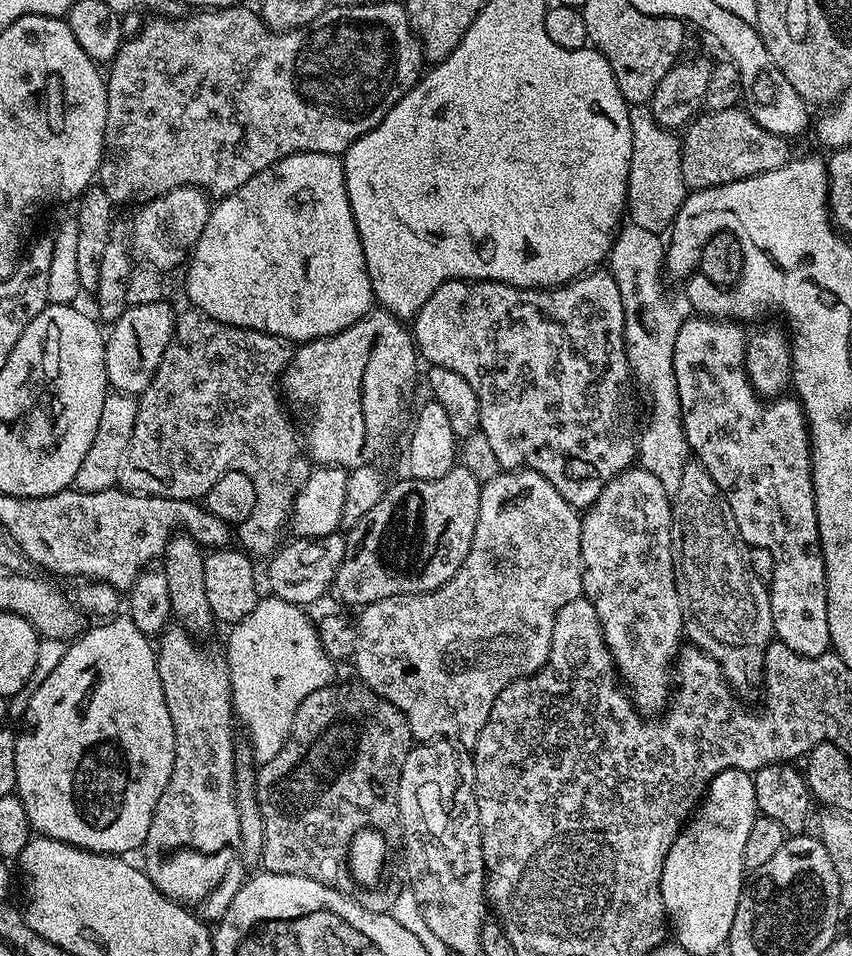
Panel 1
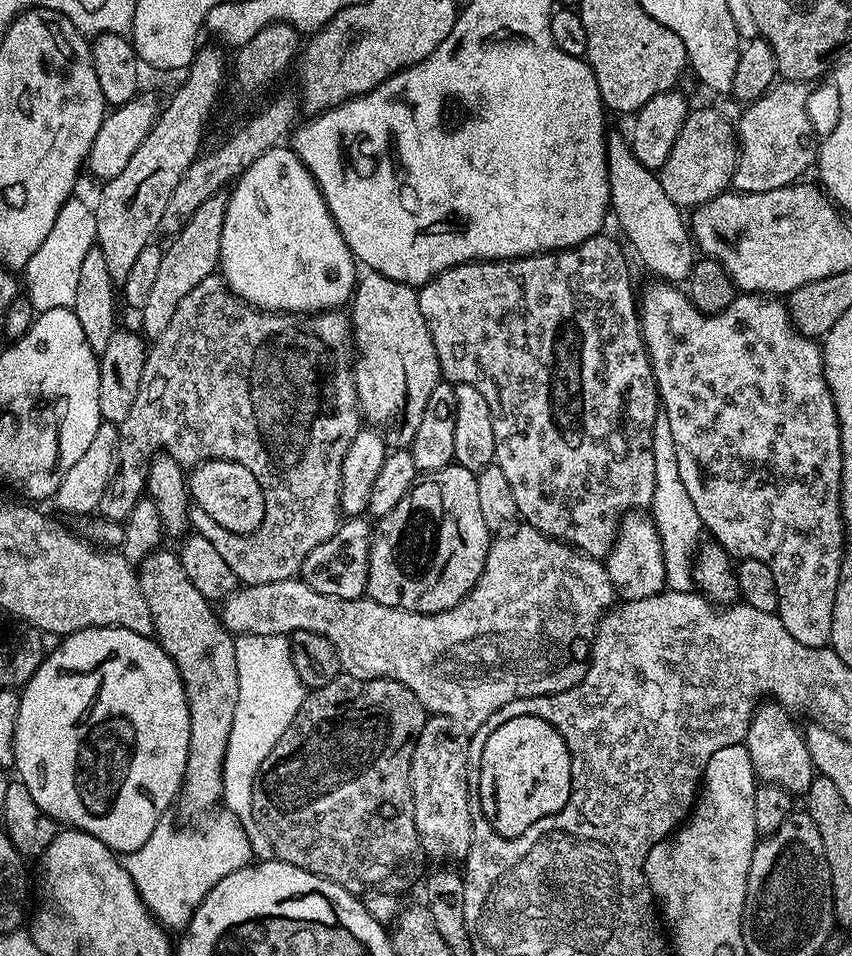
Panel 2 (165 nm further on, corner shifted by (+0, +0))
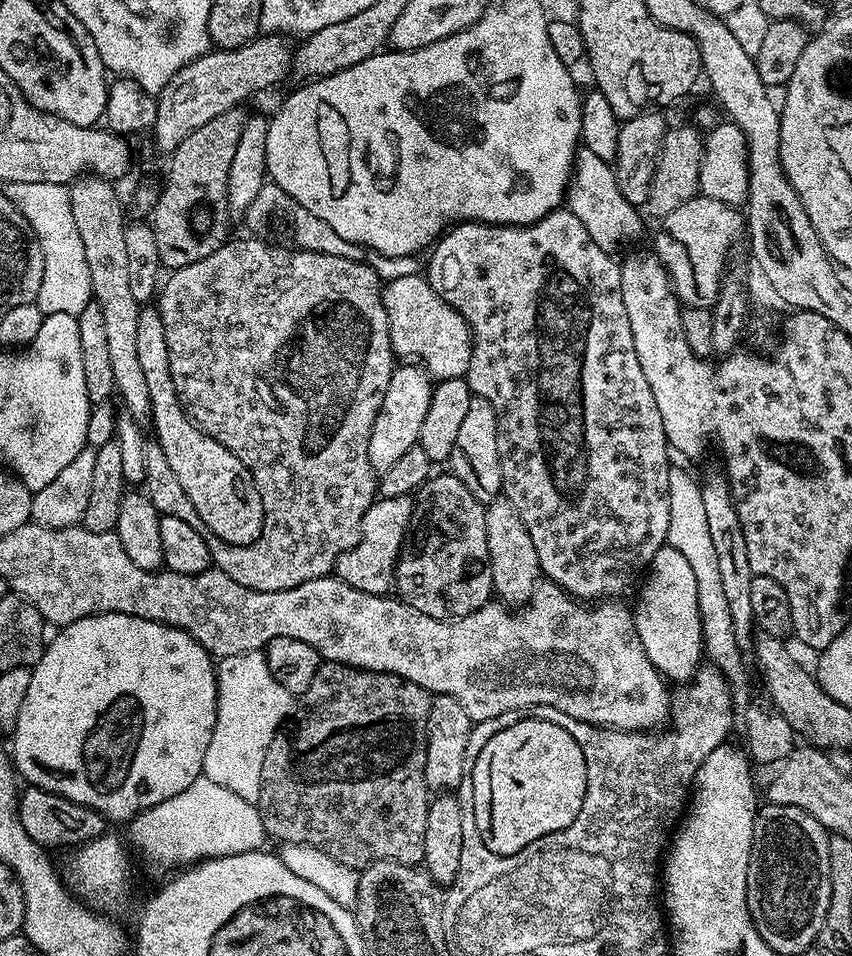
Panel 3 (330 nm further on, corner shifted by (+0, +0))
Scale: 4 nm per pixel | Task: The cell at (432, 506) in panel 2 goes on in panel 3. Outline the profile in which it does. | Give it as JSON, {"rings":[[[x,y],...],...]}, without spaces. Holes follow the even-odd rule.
{"rings":[[[433,474],[428,477],[427,482],[420,487],[419,492],[415,493],[412,527],[404,541],[404,547],[400,550],[400,556],[396,559],[394,592],[399,599],[409,604],[414,610],[418,610],[422,615],[429,616],[430,618],[438,618],[439,620],[456,620],[460,616],[465,616],[474,610],[478,610],[483,604],[489,603],[493,599],[490,554],[486,546],[486,514],[484,513],[484,509],[485,505],[480,504],[478,498],[474,498],[474,494],[470,494],[470,490],[466,490],[466,486],[462,486],[462,482],[458,482],[456,476],[451,474],[445,474],[445,476]]]}

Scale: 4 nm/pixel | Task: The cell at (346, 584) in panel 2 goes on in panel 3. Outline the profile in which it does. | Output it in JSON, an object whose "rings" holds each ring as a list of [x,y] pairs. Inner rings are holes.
{"rings":[[[407,496],[373,500],[364,515],[360,541],[336,560],[334,569],[336,579],[366,594],[389,595],[394,588],[396,559],[400,556],[400,550],[404,547],[404,541],[412,527],[413,511],[413,501]]]}

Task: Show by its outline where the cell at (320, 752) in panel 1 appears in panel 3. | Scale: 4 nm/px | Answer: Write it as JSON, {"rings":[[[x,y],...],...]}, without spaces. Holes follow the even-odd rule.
{"rings":[[[333,660],[321,663],[318,674],[314,674],[314,683],[299,697],[298,707],[291,721],[292,729],[276,733],[266,750],[266,762],[262,762],[262,790],[258,807],[262,826],[269,837],[272,836],[284,844],[309,844],[325,852],[346,866],[362,870],[376,860],[397,860],[403,864],[423,865],[426,846],[426,814],[430,789],[424,771],[426,770],[426,742],[428,741],[428,719],[432,696],[423,688],[409,680],[403,680],[389,672],[371,672],[361,668],[351,668]]]}

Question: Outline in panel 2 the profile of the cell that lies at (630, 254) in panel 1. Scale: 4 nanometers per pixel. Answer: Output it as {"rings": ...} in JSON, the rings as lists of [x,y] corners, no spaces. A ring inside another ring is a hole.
{"rings":[[[657,415],[654,422],[654,498],[650,509],[652,521],[662,542],[662,558],[666,566],[665,585],[674,592],[691,592],[694,588],[694,561],[702,543],[705,526],[694,510],[694,502],[678,471],[678,454],[674,450],[674,437],[670,434],[670,422]]]}

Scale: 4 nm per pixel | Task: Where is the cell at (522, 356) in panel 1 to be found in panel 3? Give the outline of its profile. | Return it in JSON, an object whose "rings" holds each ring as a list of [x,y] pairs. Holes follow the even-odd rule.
{"rings":[[[567,210],[546,214],[533,224],[460,222],[449,227],[435,241],[431,252],[426,279],[442,302],[454,306],[454,310],[462,314],[472,332],[472,353],[466,379],[472,395],[486,398],[496,411],[498,458],[504,483],[502,492],[514,510],[518,510],[518,518],[522,518],[526,530],[530,530],[530,542],[534,542],[534,550],[538,550],[541,573],[580,602],[620,598],[631,586],[632,579],[647,569],[658,549],[665,547],[668,538],[670,445],[662,426],[662,414],[658,414],[658,402],[654,402],[654,394],[650,394],[650,382],[646,382],[646,374],[642,374],[642,366],[638,362],[638,350],[634,350],[634,334],[630,334],[630,318],[626,318],[626,306],[622,302],[619,263],[613,253],[602,250],[602,246],[590,238],[586,226],[582,226],[582,222],[578,222],[578,218]]]}

